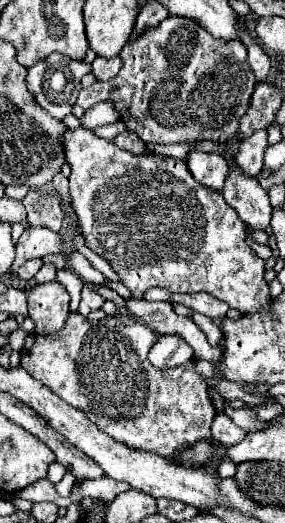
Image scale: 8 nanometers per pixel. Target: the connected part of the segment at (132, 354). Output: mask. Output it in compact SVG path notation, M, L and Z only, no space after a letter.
M73 313L57 333L47 337L35 333L33 337L29 335L21 353L21 365L29 375L47 385L59 399L73 405L81 413L87 413L87 417L99 425L99 429L117 441L133 449L157 453L163 459L177 461L179 453L187 447L201 439L211 439L211 421L215 419L217 411L207 393L207 379L195 369L195 359L175 369L155 369L147 361L147 353L157 339L159 335L153 329L141 321L135 321L131 315L113 315L91 323L83 315Z

